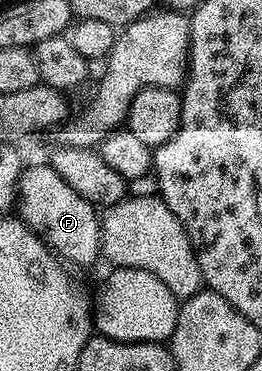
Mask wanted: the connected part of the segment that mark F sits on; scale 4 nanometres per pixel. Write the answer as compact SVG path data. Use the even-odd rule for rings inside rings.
M27 163L23 167L18 179L16 212L22 223L29 226L67 265L79 264L86 268L100 260L102 221L99 209L80 198L80 194L76 194L76 190L72 190L72 186L68 186L68 182L64 182L49 163Z

